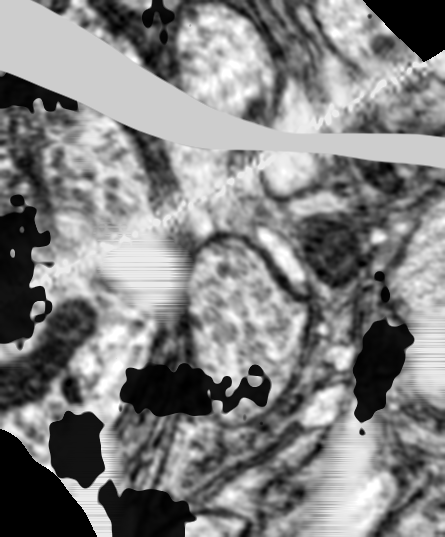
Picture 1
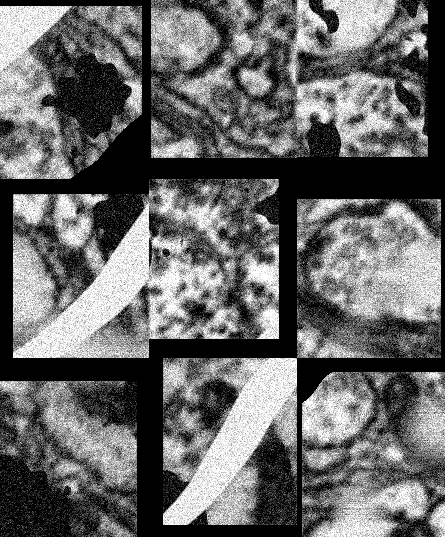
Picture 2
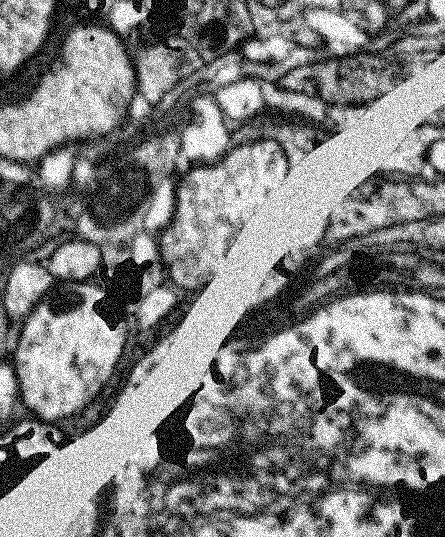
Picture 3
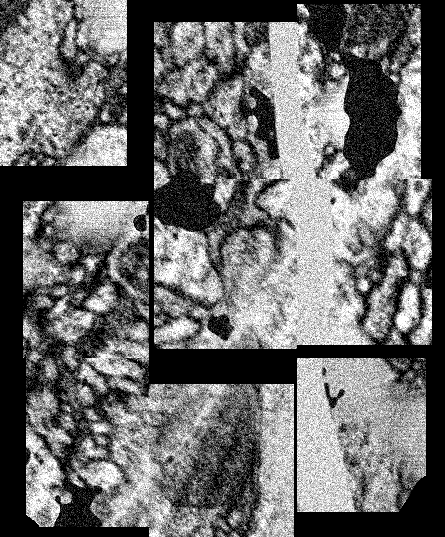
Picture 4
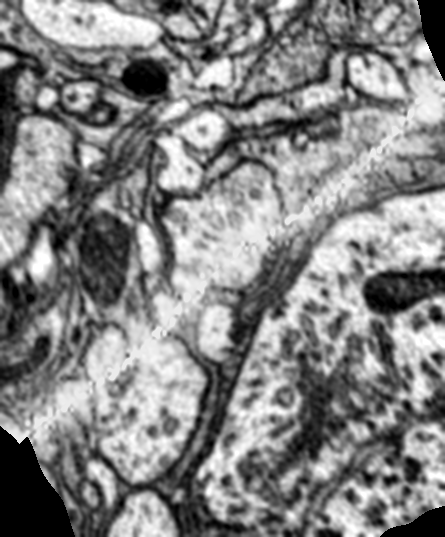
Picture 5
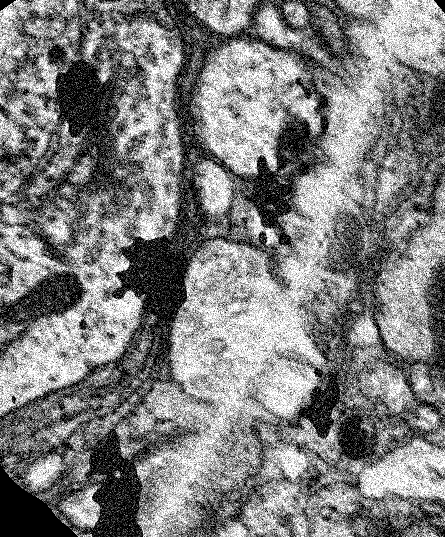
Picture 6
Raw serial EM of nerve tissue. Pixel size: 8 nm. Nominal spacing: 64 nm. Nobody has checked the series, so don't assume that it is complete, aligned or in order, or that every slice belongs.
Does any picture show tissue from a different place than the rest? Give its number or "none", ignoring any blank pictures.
4

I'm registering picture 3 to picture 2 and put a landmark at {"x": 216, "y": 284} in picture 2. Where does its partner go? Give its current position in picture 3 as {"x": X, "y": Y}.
{"x": 356, "y": 503}

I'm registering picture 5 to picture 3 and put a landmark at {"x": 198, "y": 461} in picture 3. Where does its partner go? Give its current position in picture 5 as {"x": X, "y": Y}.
{"x": 292, "y": 438}

